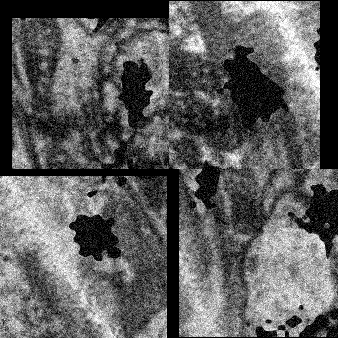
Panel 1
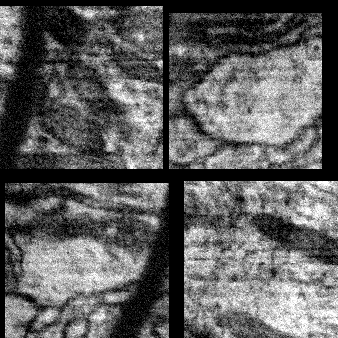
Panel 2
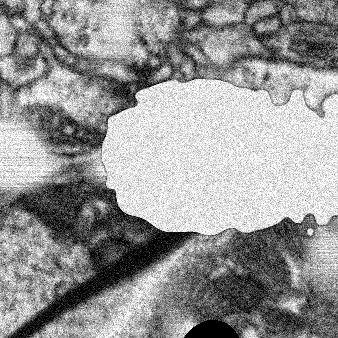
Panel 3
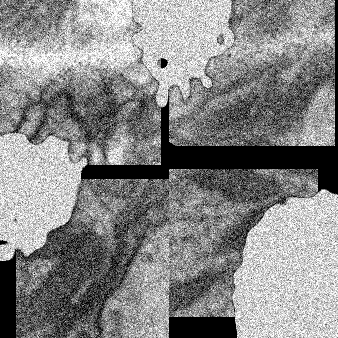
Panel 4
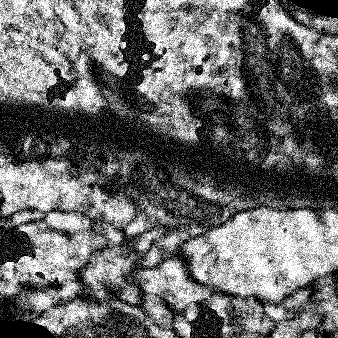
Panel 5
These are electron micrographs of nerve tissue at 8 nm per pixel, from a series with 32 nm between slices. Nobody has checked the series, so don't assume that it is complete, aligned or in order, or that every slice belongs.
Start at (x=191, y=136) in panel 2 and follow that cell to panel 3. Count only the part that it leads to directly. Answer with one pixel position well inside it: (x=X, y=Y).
(x=218, y=44)

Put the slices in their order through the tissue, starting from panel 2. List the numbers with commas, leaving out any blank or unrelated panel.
2, 4, 5, 1, 3

